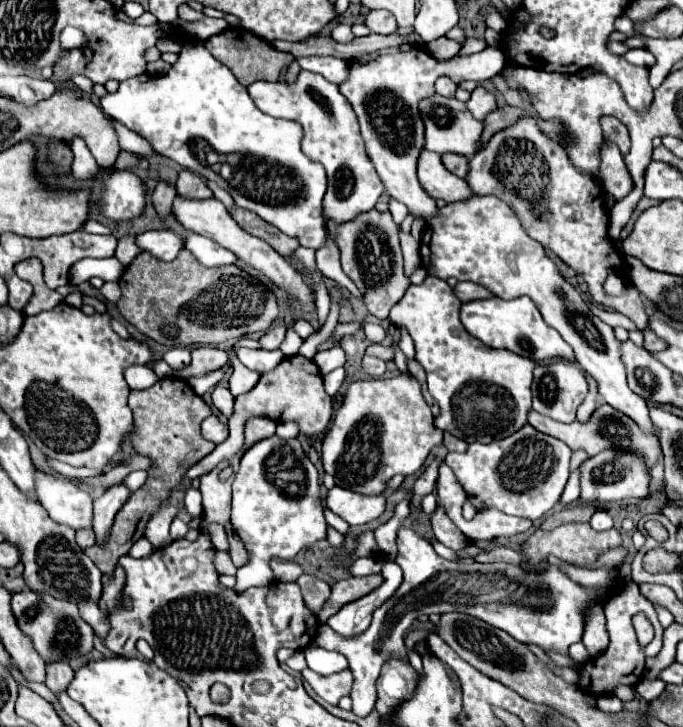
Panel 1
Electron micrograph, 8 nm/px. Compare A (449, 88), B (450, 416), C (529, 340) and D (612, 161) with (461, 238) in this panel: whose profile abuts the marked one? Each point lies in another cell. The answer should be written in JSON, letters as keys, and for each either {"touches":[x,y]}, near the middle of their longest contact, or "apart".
{"A":"apart","B":{"touches":[437,277]},"C":{"touches":[543,319]},"D":"apart"}

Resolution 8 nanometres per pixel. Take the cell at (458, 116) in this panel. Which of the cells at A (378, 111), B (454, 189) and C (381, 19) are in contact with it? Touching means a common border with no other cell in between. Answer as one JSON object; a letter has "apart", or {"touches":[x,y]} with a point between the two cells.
{"A":{"touches":[421,117]},"B":{"touches":[432,150]},"C":"apart"}

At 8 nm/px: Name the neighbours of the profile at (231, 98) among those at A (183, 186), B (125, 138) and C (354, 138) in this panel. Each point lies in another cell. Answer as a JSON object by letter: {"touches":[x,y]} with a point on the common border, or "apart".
{"A":{"touches":[195,173]},"B":{"touches":[136,133]},"C":{"touches":[302,150]}}

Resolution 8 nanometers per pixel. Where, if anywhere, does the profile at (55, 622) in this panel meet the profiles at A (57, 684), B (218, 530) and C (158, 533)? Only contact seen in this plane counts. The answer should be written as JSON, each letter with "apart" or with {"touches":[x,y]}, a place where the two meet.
{"A":{"touches":[57,662]},"B":"apart","C":"apart"}

